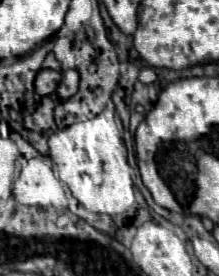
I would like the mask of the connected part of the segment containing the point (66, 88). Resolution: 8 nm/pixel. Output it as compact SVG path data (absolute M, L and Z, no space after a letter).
M67 70L67 72L63 72L63 80L57 86L57 96L61 100L67 100L67 98L71 98L77 92L77 88L79 88L79 74L77 74L77 70Z

